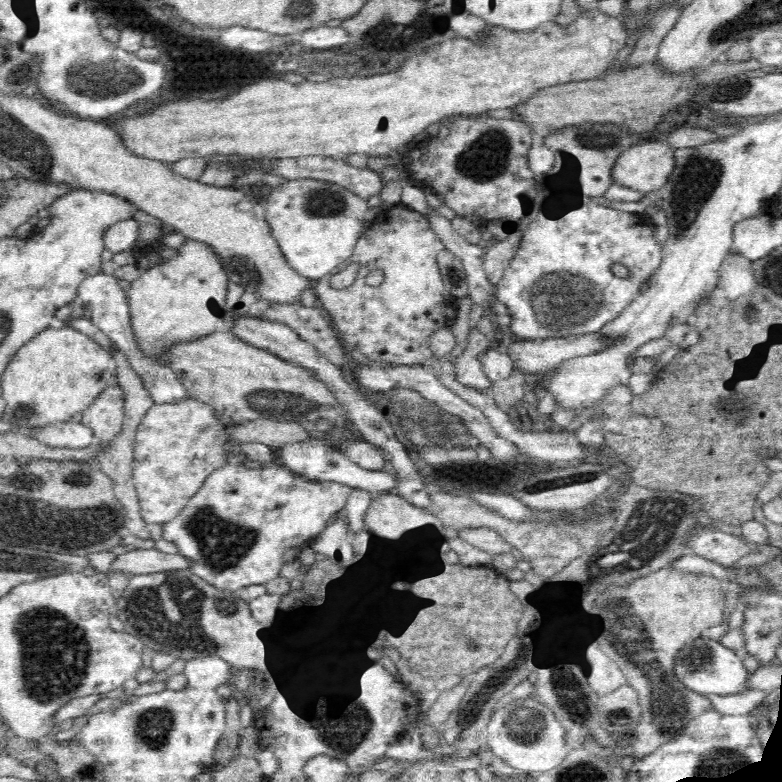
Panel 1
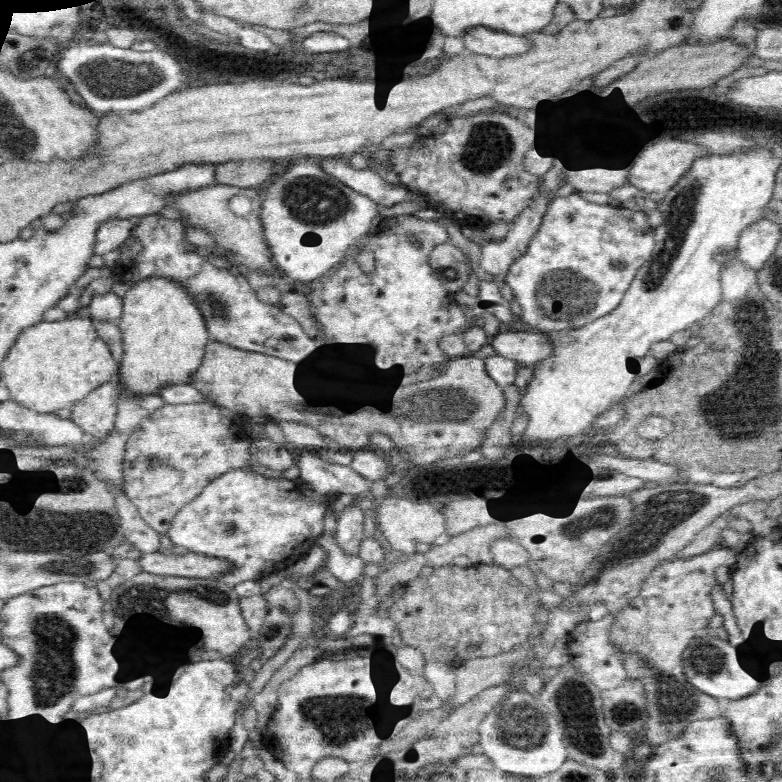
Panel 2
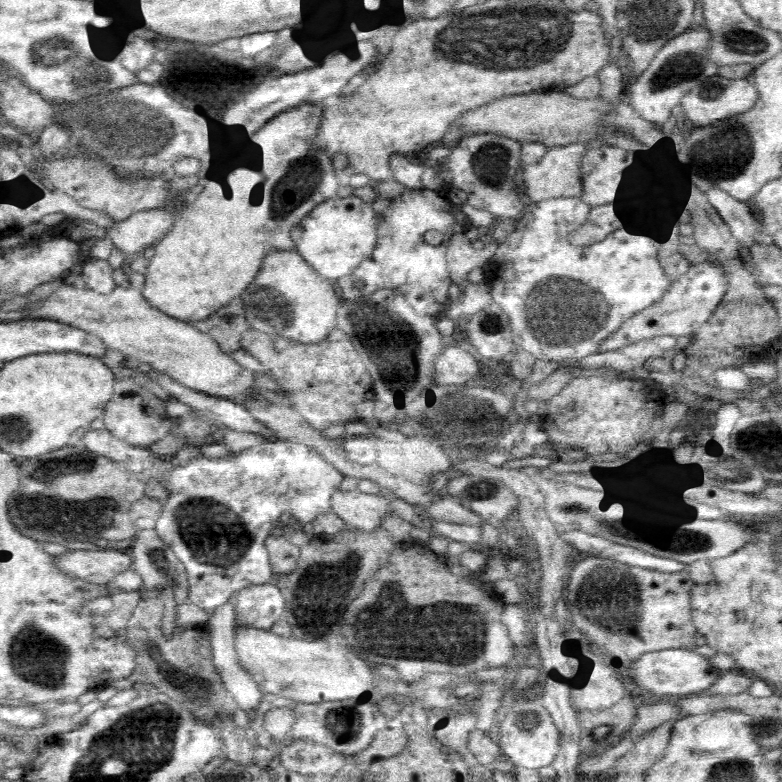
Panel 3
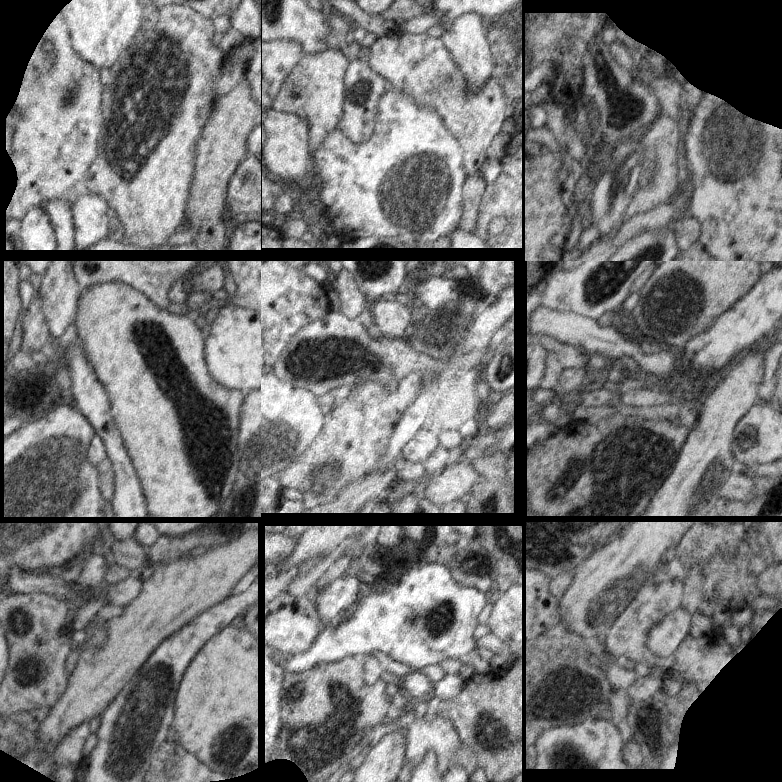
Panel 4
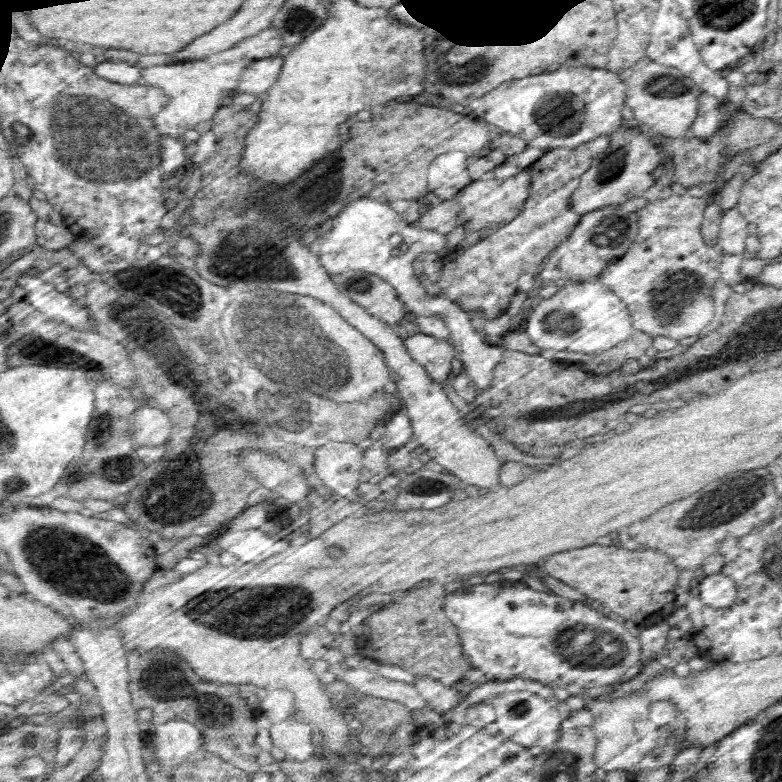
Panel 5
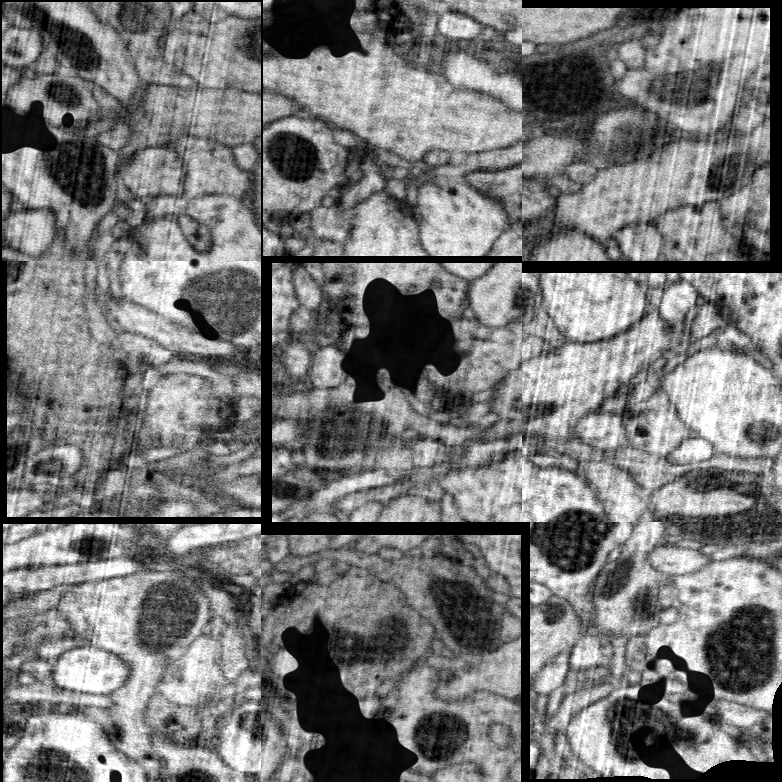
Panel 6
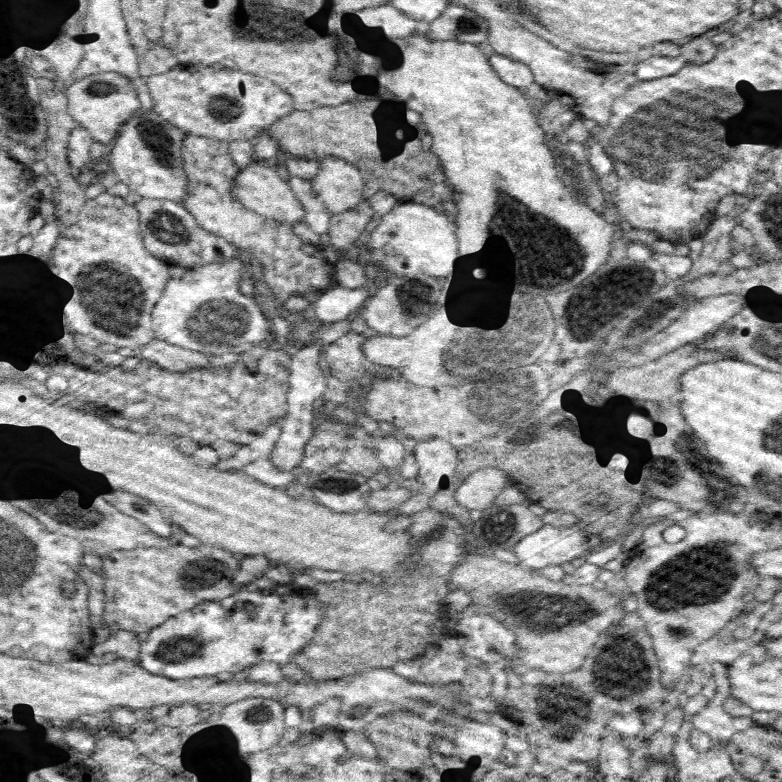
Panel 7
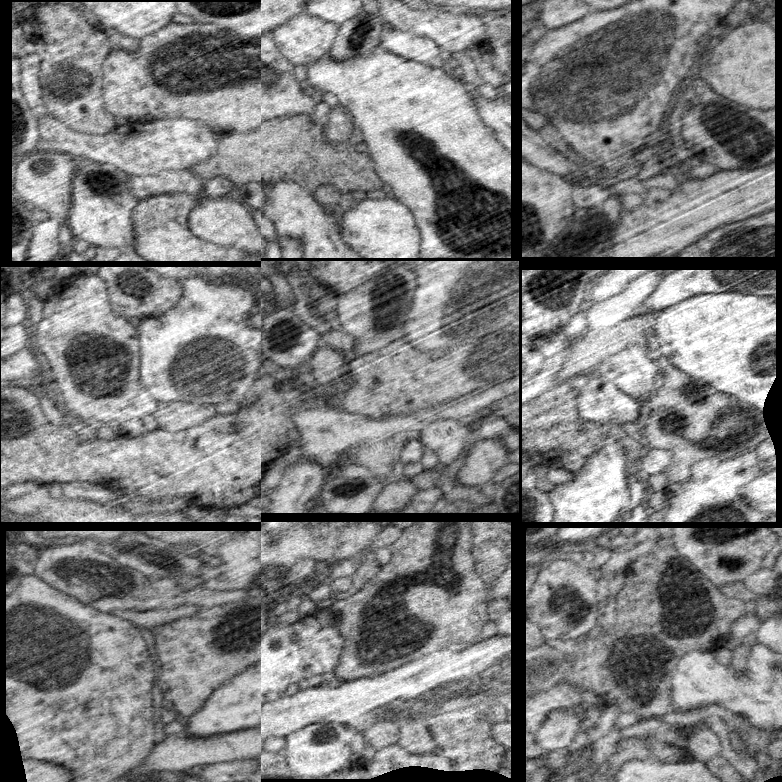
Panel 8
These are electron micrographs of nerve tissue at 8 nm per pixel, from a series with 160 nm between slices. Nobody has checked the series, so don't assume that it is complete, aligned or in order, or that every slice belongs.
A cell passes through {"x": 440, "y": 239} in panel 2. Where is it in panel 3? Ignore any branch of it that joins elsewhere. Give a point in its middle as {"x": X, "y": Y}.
{"x": 402, "y": 260}

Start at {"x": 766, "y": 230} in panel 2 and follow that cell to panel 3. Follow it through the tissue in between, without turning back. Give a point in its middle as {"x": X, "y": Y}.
{"x": 735, "y": 212}

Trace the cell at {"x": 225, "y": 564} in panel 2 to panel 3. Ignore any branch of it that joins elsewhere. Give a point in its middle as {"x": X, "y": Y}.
{"x": 99, "y": 567}

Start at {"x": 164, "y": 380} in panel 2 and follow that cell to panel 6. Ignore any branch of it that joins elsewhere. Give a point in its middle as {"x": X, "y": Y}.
{"x": 584, "y": 289}

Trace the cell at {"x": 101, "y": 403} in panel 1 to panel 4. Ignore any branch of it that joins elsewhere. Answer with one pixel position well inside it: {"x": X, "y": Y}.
{"x": 290, "y": 625}

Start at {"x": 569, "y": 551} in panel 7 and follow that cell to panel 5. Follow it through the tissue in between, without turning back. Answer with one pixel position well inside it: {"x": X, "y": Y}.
{"x": 250, "y": 545}

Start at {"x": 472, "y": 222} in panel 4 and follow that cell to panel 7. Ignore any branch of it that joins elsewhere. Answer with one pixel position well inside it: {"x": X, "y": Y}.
{"x": 167, "y": 358}

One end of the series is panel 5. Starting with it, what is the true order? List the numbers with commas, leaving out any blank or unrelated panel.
5, 7, 8, 4, 3, 6, 1, 2

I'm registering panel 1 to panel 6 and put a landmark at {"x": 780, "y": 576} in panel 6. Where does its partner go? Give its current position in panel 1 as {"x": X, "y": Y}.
{"x": 9, "y": 580}

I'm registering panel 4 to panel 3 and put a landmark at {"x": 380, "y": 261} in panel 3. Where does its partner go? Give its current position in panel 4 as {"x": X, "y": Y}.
{"x": 266, "y": 326}

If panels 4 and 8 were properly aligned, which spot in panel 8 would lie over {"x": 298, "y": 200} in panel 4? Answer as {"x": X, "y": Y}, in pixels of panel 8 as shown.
{"x": 260, "y": 249}

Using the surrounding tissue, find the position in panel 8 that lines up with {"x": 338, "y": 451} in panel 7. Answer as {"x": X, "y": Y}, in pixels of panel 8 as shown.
{"x": 350, "y": 453}

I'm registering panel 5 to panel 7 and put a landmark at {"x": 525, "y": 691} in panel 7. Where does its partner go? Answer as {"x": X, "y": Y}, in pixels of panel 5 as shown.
{"x": 256, "y": 691}

